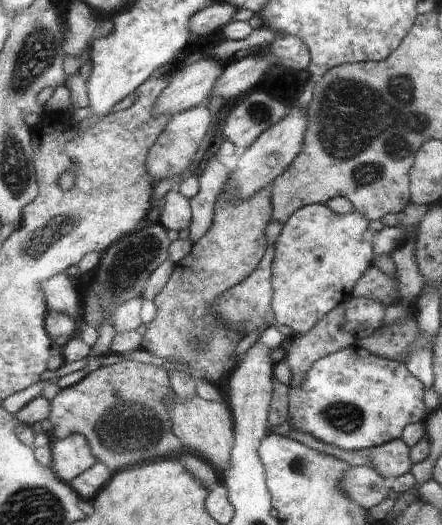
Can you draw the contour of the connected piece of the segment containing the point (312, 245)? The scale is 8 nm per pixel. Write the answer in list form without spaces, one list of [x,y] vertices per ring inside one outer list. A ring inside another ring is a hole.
[[[319,203],[294,212],[278,234],[271,261],[272,309],[277,326],[289,326],[294,336],[305,334],[335,306],[353,296],[355,283],[374,257],[374,231],[369,229],[369,222],[357,211],[335,214]]]

